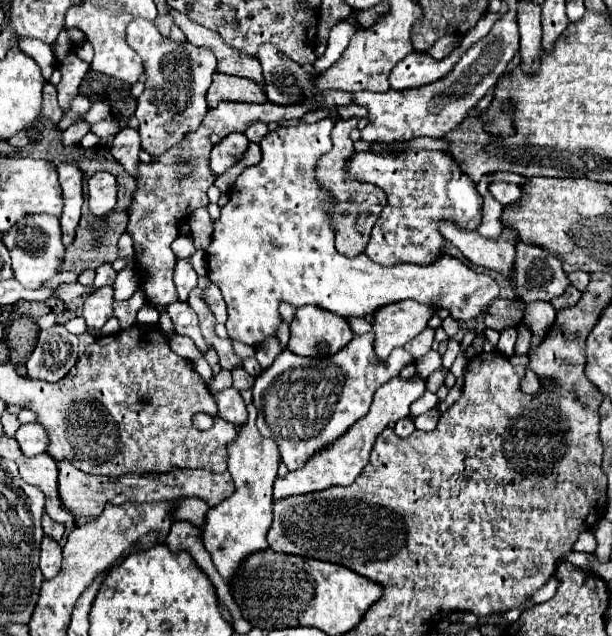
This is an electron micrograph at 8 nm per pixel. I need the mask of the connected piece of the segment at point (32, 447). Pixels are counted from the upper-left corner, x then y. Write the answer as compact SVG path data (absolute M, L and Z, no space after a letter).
M27 423L27 425L21 425L17 429L17 443L21 447L21 451L27 455L27 457L35 457L39 453L45 453L47 449L47 433L41 425L37 423Z

